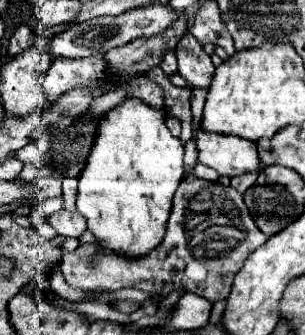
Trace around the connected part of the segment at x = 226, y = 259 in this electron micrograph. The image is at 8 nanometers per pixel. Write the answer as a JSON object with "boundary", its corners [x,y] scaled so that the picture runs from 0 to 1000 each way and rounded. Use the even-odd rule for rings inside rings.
{"boundary":[[[623,516],[597,534],[570,582],[570,612],[557,654],[544,660],[531,725],[485,761],[420,773],[400,755],[348,749],[341,761],[262,767],[249,749],[230,749],[210,761],[197,803],[223,851],[275,869],[374,875],[387,863],[446,857],[485,881],[518,881],[538,893],[577,869],[603,869],[643,875],[702,904],[748,887],[774,809],[866,719],[872,707],[852,684],[839,684],[793,582],[761,552],[649,534]],[[636,815],[649,815],[649,833],[623,827]]]}

